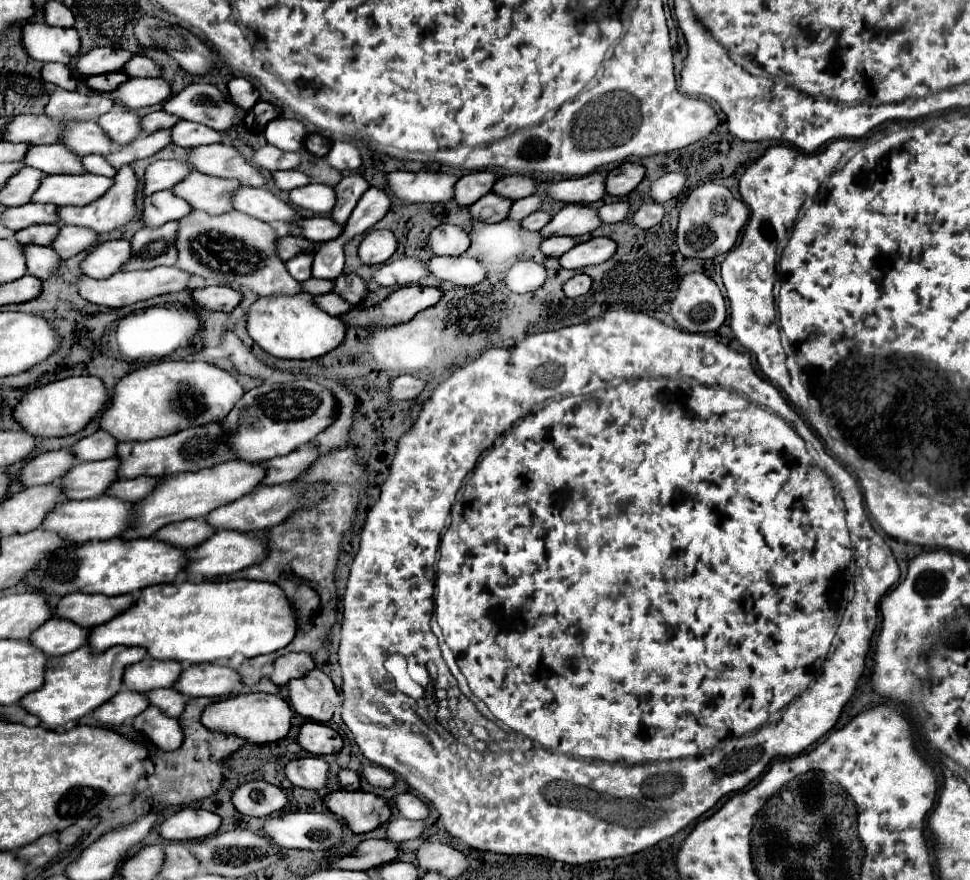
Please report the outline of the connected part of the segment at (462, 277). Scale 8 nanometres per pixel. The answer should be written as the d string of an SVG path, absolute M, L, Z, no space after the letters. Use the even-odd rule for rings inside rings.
M467 255L461 257L431 257L425 263L427 271L435 275L441 281L451 281L455 285L475 285L485 277L483 265L477 259L471 259Z

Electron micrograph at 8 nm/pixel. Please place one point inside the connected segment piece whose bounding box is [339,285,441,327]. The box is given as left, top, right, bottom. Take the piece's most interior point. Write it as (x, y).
(401, 305)

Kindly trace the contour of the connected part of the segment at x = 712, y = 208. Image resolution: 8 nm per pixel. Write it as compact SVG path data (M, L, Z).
M705 183L693 189L683 201L679 213L679 225L677 225L679 251L685 257L697 257L697 259L711 259L721 253L727 253L735 245L747 223L747 217L749 217L747 205L735 199L727 187L717 183Z

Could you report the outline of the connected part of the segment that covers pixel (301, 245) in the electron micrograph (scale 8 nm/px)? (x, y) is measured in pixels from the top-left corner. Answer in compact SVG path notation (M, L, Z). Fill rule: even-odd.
M287 235L287 237L281 237L277 241L277 255L281 261L287 261L291 259L293 255L297 255L299 251L317 251L317 245L313 245L311 241L303 239L303 237L295 237L295 235Z

